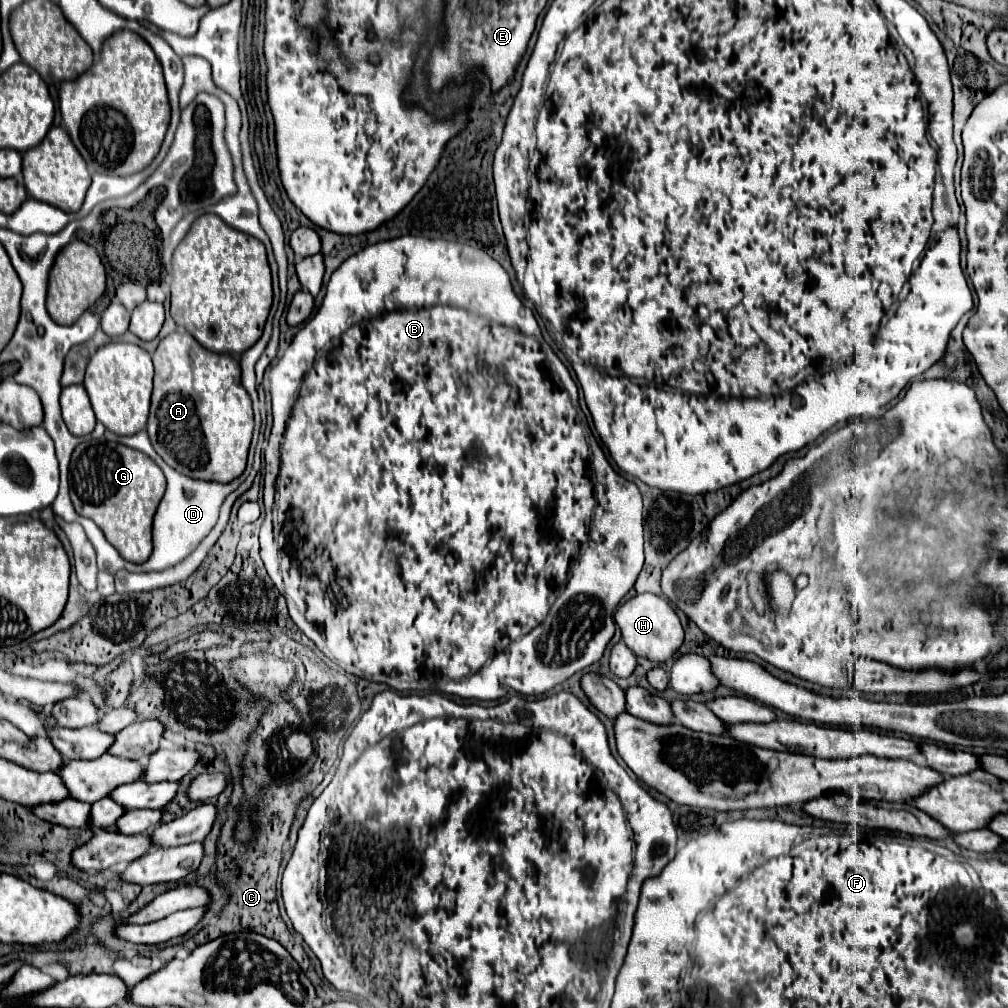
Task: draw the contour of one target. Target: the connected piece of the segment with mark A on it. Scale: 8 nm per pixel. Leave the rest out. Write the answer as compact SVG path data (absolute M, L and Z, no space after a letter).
M173 332L165 336L155 354L155 380L151 396L151 412L147 422L147 434L155 452L179 474L199 480L231 482L241 476L247 464L247 452L253 434L253 408L251 398L241 386L241 368L229 354L217 354L205 350L189 332Z

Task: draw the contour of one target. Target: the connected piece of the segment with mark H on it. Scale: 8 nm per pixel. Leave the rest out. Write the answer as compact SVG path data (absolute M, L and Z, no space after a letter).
M637 594L629 598L623 606L615 612L615 622L619 624L623 632L623 642L627 648L651 662L665 662L669 660L679 646L683 644L683 628L675 614L675 610L669 606L669 602L657 594Z

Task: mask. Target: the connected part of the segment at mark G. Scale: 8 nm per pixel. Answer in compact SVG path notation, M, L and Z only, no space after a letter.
M107 440L81 442L69 462L69 490L77 514L91 518L127 562L145 562L153 550L151 522L165 492L161 468L143 452Z

